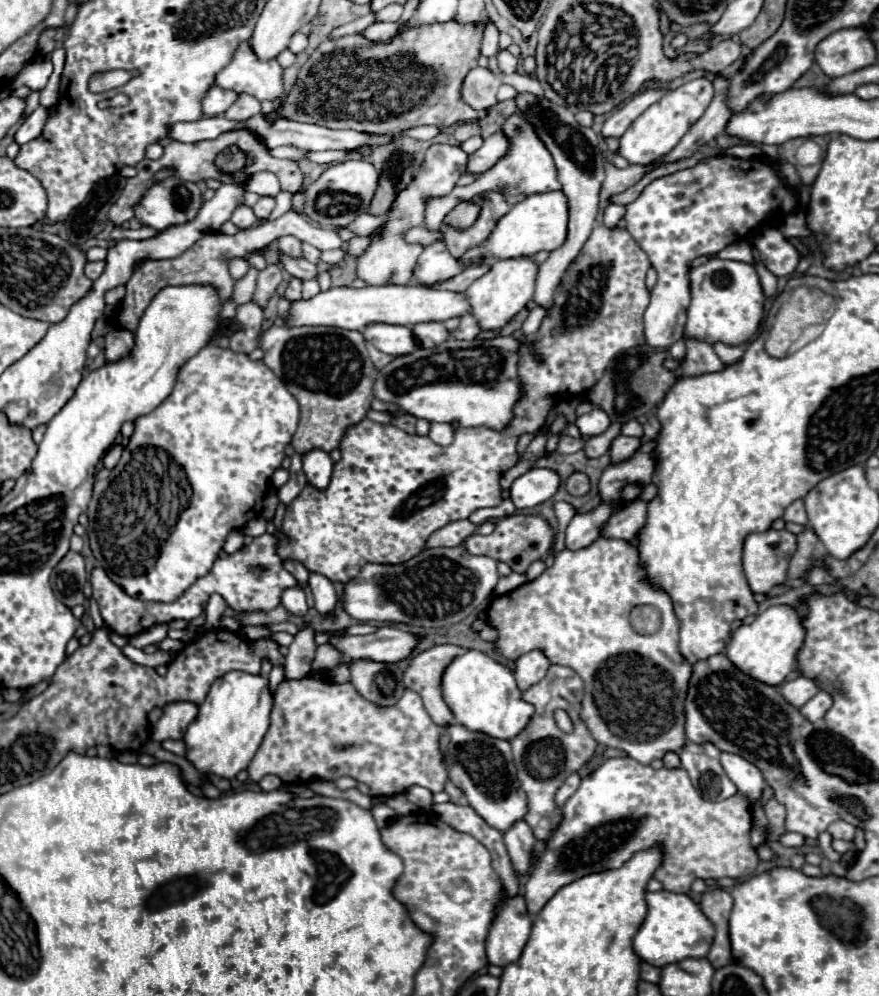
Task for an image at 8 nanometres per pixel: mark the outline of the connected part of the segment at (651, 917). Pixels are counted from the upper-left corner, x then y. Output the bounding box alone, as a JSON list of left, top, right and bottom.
[633,890,715,968]

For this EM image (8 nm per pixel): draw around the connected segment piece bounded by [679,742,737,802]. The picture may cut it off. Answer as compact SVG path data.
M693 744L683 748L681 766L687 770L693 786L701 792L705 800L725 800L737 794L735 784L731 784L719 762L719 750L713 744Z

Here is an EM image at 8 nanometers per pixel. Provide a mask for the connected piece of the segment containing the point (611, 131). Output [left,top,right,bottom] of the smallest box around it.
[601,90,665,138]

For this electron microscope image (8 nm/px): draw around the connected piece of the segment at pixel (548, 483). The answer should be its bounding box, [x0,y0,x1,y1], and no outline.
[511,468,561,510]

